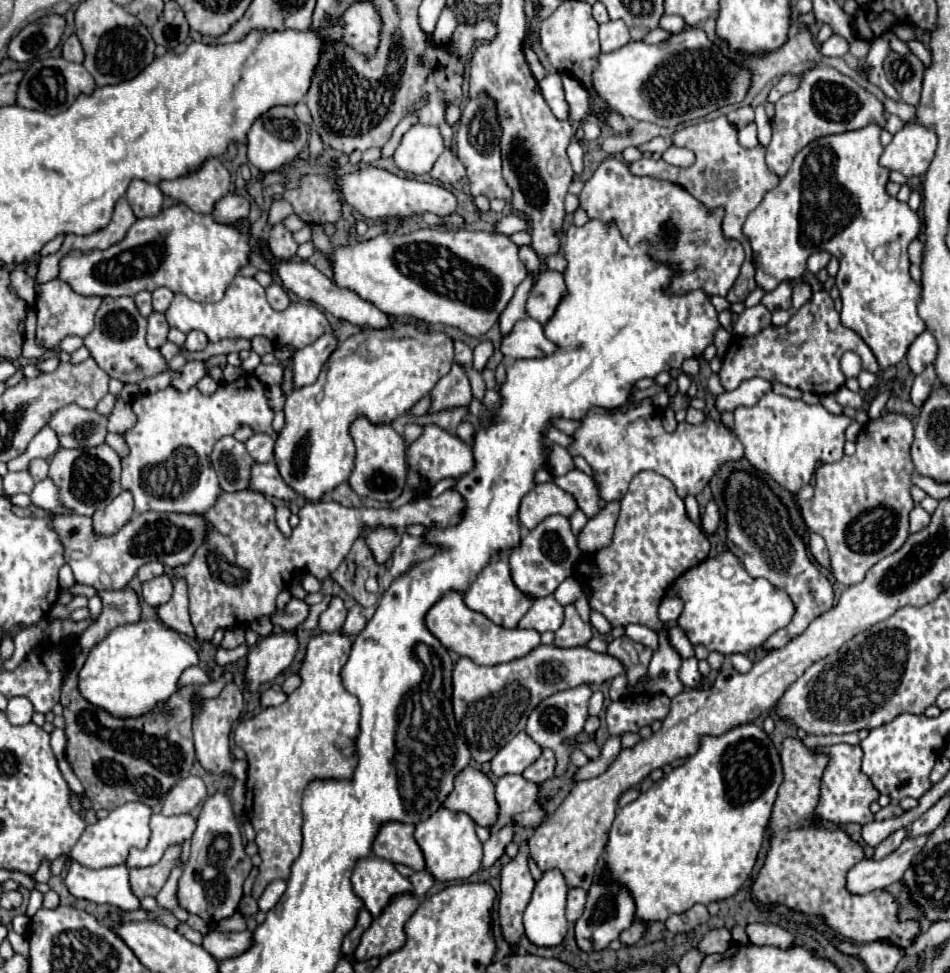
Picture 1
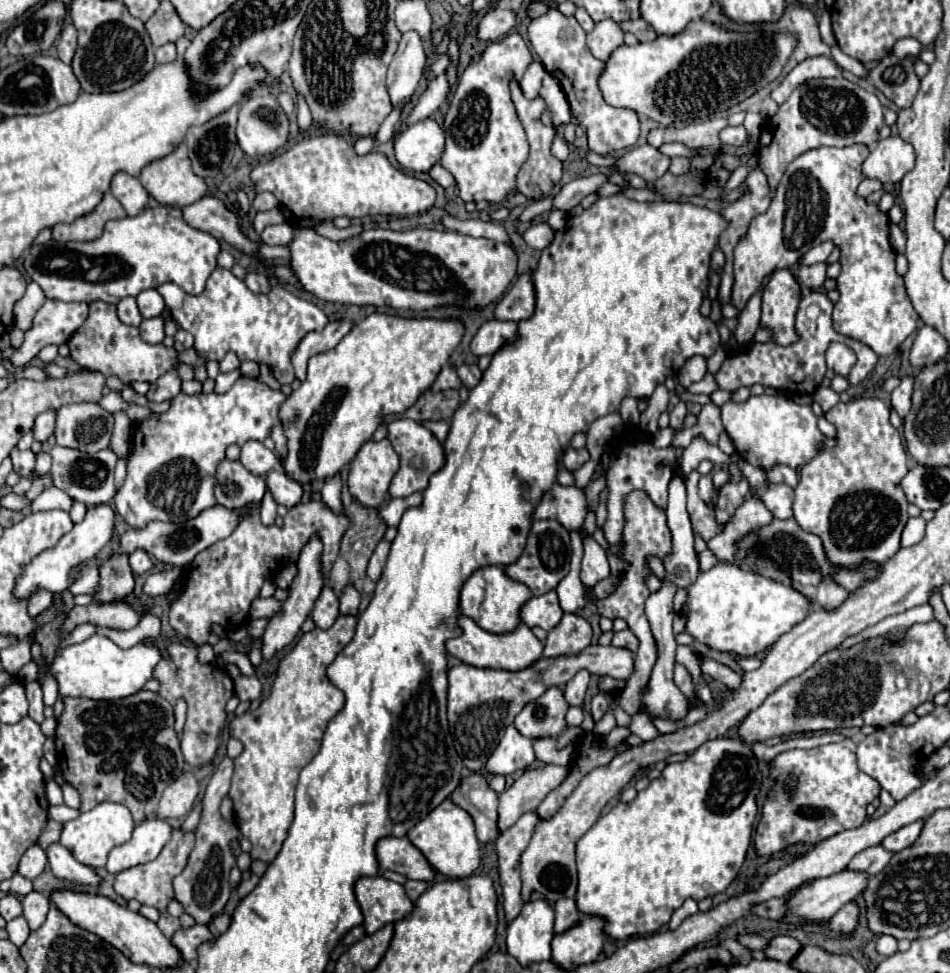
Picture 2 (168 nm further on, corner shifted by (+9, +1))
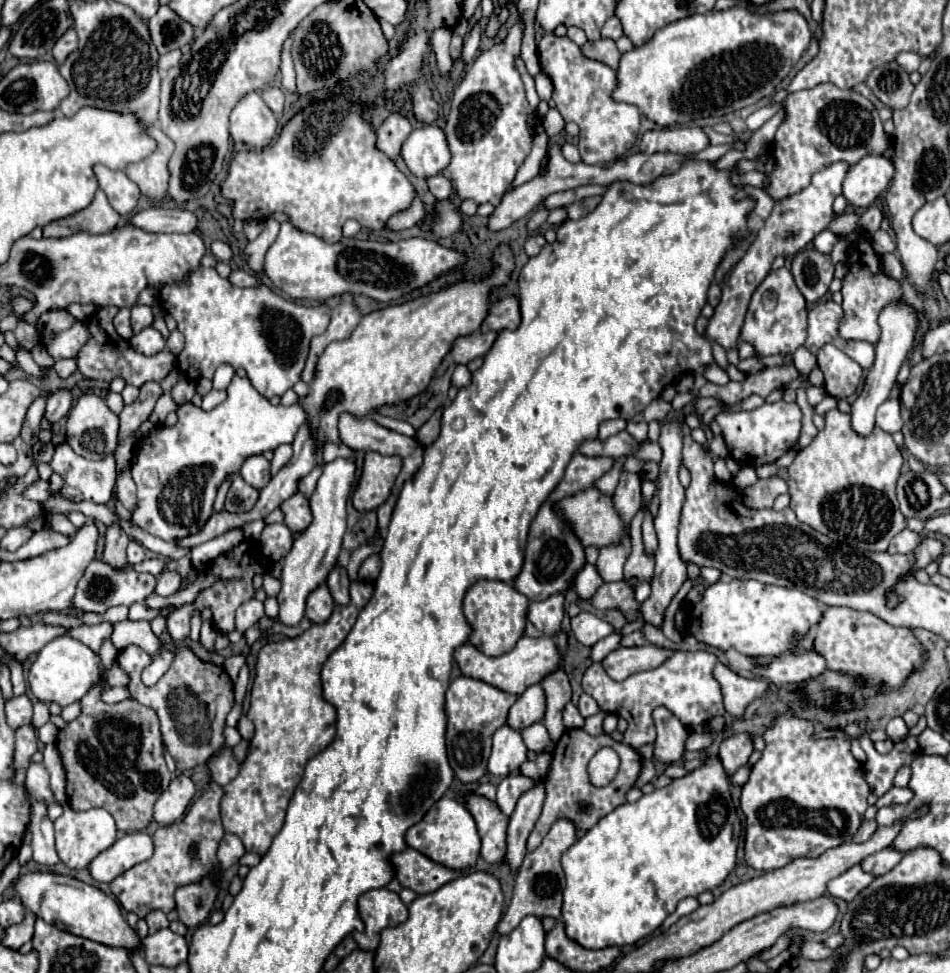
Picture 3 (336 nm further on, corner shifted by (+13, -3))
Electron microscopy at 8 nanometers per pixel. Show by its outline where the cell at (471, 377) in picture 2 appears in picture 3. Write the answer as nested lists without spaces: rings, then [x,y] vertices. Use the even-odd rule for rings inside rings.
[[[456,365],[454,375],[452,375],[452,385],[456,385],[458,389],[470,385],[470,371],[466,365]]]

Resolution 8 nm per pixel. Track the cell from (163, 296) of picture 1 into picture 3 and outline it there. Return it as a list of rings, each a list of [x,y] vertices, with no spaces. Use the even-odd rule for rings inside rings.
[[[134,305],[132,307],[132,331],[140,333],[142,329],[152,325],[152,309],[146,305]]]

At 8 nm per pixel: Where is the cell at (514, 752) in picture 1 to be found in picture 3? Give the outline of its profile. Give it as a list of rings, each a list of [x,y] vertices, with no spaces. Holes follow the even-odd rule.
[[[502,725],[494,733],[492,753],[488,759],[488,773],[506,777],[506,775],[518,771],[518,767],[526,761],[526,751],[528,749],[522,741],[520,731],[512,729],[508,725]]]

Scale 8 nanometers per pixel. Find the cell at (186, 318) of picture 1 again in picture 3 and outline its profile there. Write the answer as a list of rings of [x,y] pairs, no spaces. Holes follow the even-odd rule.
[[[196,267],[190,271],[188,279],[176,281],[172,285],[164,285],[160,289],[160,303],[170,313],[176,323],[178,331],[184,335],[186,345],[182,353],[176,357],[176,367],[178,371],[184,373],[186,379],[198,381],[200,377],[212,379],[214,371],[218,365],[232,365],[232,367],[242,367],[248,373],[248,379],[256,387],[260,395],[266,399],[278,395],[282,397],[284,391],[294,387],[300,381],[300,373],[304,371],[308,349],[310,349],[310,339],[314,335],[322,335],[330,323],[330,307],[320,303],[320,305],[298,305],[294,301],[286,301],[284,297],[276,295],[270,287],[258,285],[250,289],[240,289],[228,283],[228,279],[222,279],[216,269],[206,269],[206,267]],[[272,343],[280,343],[280,349],[274,349]]]

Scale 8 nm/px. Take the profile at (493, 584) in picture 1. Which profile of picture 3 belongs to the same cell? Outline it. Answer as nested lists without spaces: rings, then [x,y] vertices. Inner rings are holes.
[[[478,581],[464,599],[464,615],[472,625],[470,643],[488,657],[502,655],[510,651],[516,641],[524,635],[526,627],[526,611],[528,599],[518,593],[510,583],[504,581]]]

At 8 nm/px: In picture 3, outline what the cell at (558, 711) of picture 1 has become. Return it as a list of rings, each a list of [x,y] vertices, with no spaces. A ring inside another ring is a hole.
[[[540,683],[530,685],[522,695],[518,695],[516,703],[510,707],[508,713],[508,725],[512,729],[524,729],[532,723],[538,723],[544,719],[544,709],[546,709],[546,699],[544,699],[544,689]]]

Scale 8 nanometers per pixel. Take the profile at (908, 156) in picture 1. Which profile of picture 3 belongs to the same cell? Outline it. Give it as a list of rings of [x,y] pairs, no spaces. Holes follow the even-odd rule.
[[[866,155],[852,165],[844,177],[844,197],[850,207],[870,207],[872,201],[888,189],[894,165],[884,155]]]

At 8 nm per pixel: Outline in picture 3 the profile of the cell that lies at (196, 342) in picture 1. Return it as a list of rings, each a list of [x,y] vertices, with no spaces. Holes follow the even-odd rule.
[[[172,331],[172,333],[170,333],[170,337],[168,337],[168,349],[170,349],[174,355],[178,355],[178,353],[184,349],[184,337],[182,337],[180,331]]]

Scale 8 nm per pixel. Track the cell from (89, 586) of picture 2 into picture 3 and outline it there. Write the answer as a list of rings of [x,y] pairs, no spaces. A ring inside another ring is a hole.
[[[94,559],[84,575],[80,577],[78,585],[76,585],[76,595],[72,599],[72,607],[80,613],[92,611],[92,613],[106,613],[106,609],[114,607],[114,605],[124,605],[130,607],[134,603],[142,603],[150,593],[154,593],[156,587],[156,579],[150,573],[138,573],[132,567],[126,569],[114,569],[108,563]]]

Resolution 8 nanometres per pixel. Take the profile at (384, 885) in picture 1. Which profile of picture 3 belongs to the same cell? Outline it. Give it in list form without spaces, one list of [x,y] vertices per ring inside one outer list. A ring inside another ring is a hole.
[[[374,889],[358,899],[358,913],[366,925],[364,933],[354,931],[352,937],[362,951],[376,951],[380,931],[406,921],[408,907],[400,901],[394,891]]]

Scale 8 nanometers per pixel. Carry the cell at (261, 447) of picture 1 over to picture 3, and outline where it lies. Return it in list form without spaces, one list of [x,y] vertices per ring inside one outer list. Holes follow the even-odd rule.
[[[254,455],[254,457],[248,457],[240,469],[240,475],[246,483],[250,483],[254,489],[262,489],[268,485],[270,481],[270,463],[262,457],[262,455]]]

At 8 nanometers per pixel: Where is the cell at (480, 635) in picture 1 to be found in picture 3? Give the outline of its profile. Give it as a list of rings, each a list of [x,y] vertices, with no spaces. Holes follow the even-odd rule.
[[[524,635],[514,645],[512,651],[508,651],[500,657],[486,657],[470,643],[464,643],[462,647],[458,647],[454,655],[456,655],[456,663],[462,671],[462,675],[472,677],[472,679],[480,679],[480,681],[484,681],[500,691],[514,693],[514,695],[520,695],[526,687],[530,687],[534,683],[540,683],[546,675],[554,673],[562,665],[562,657],[560,657],[560,651],[556,647],[556,641],[552,637],[544,637],[544,635],[538,639]]]

